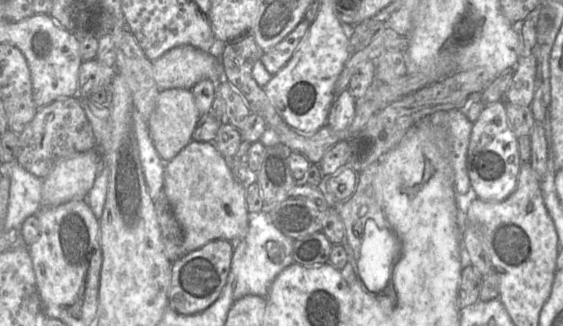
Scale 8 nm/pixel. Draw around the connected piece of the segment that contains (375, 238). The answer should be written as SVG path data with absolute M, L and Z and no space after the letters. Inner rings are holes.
M373 219L366 221L357 269L368 292L386 290L398 248L398 240L390 227L379 228Z

